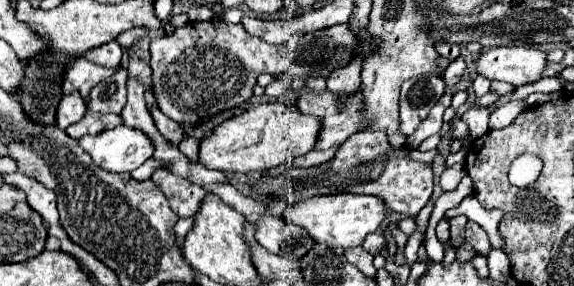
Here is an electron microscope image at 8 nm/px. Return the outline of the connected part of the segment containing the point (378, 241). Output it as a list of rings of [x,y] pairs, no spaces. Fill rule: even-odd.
[[[371,233],[371,235],[367,235],[365,241],[363,241],[363,249],[369,251],[371,255],[377,255],[383,245],[385,245],[385,237],[379,235],[379,233]]]

